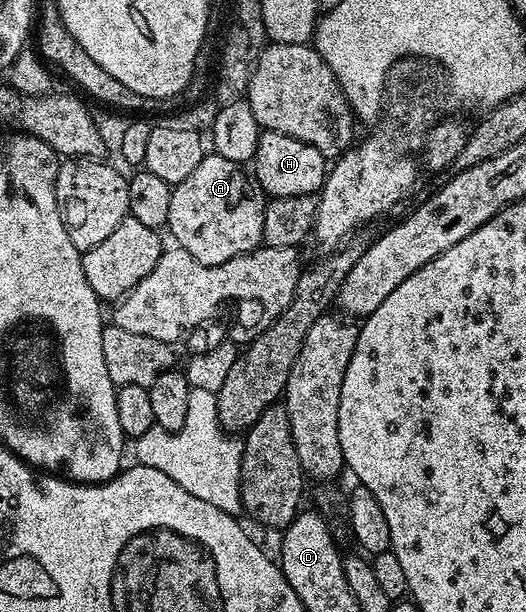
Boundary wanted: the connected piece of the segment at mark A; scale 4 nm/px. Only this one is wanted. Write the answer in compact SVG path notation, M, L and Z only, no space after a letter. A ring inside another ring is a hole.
M215 154L205 155L202 162L198 162L198 166L186 177L182 182L178 182L172 189L172 197L170 198L170 208L168 221L166 223L167 230L172 231L172 236L179 247L185 248L198 262L202 262L206 266L218 266L222 262L230 262L230 258L238 258L242 254L252 252L262 244L262 214L264 213L265 197L262 195L259 187L244 173L245 169L239 164L230 162L226 158Z

